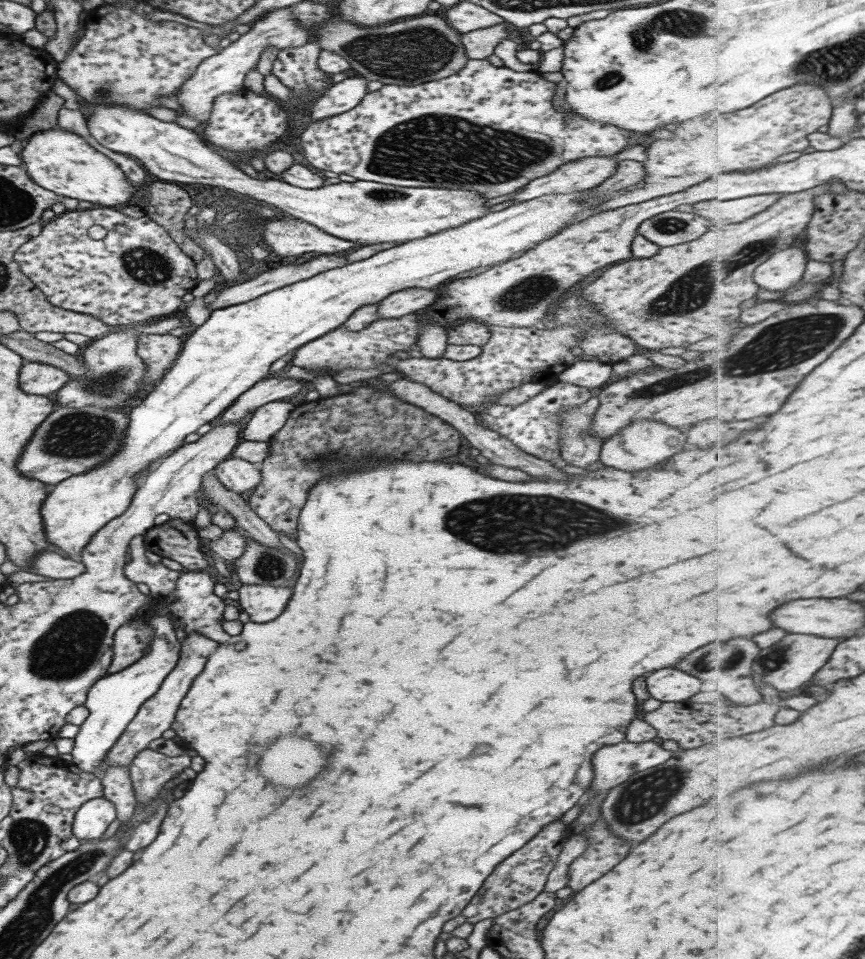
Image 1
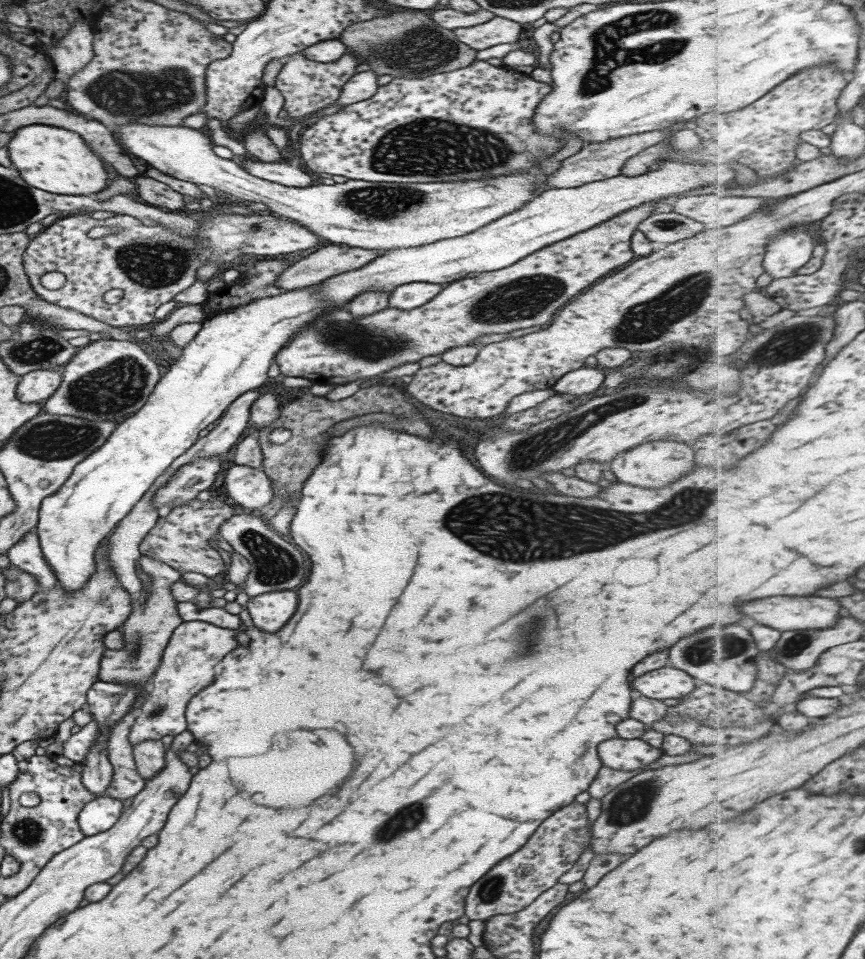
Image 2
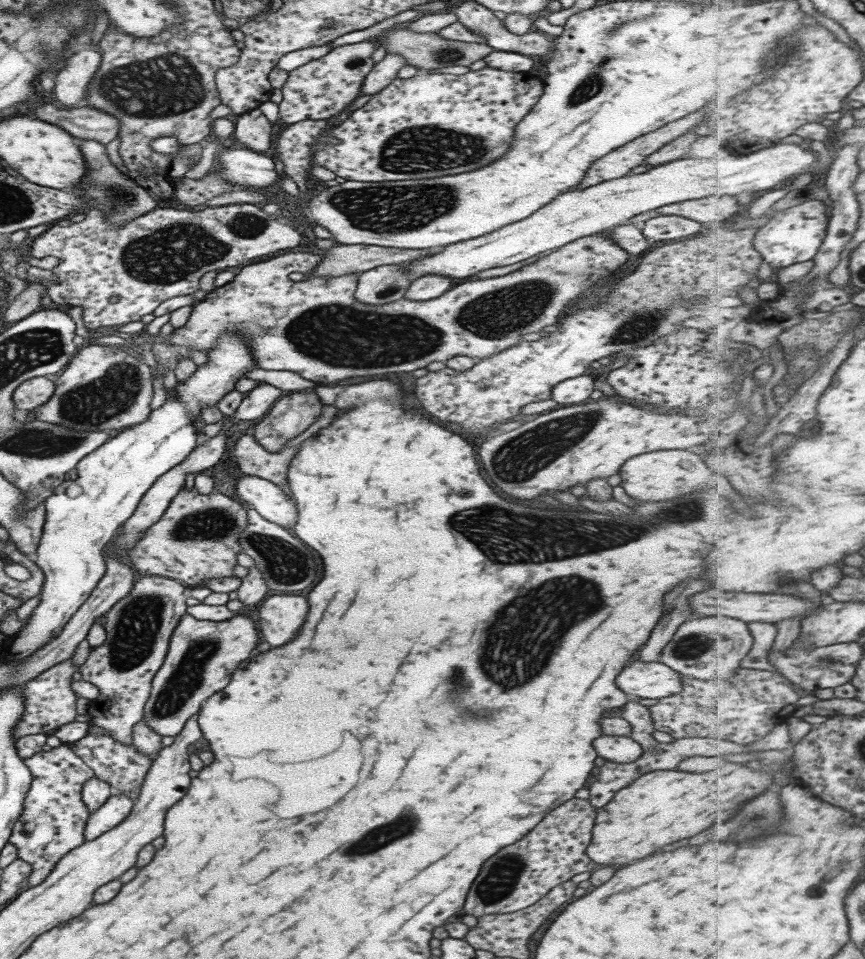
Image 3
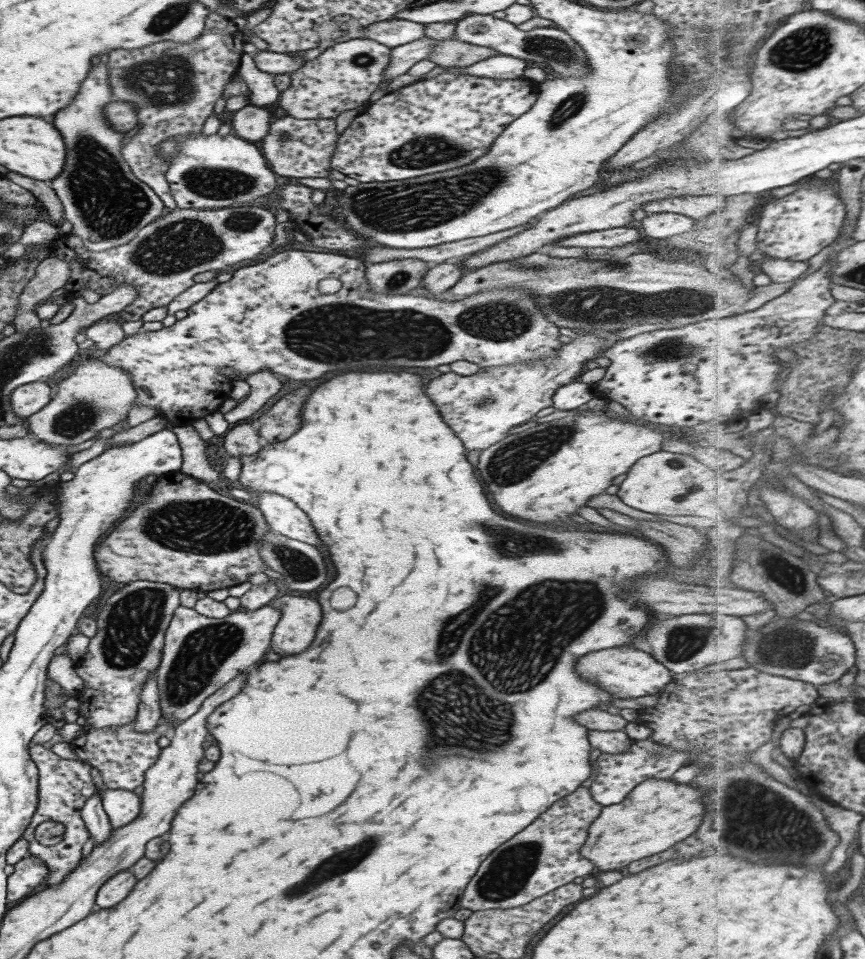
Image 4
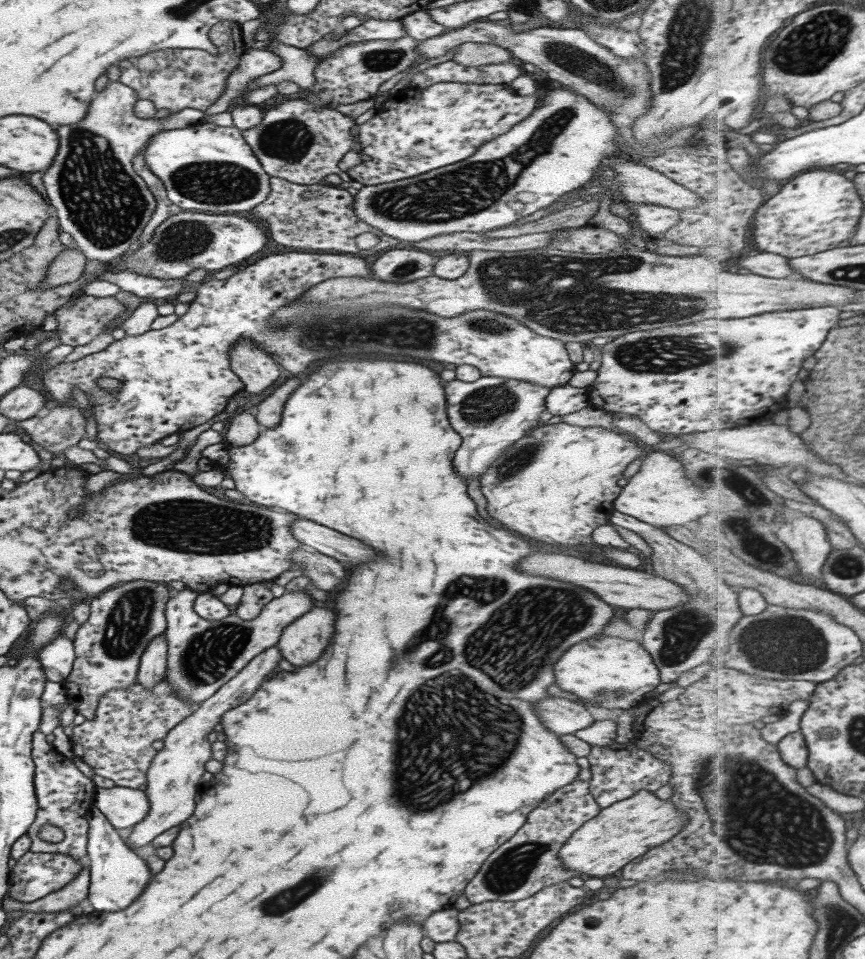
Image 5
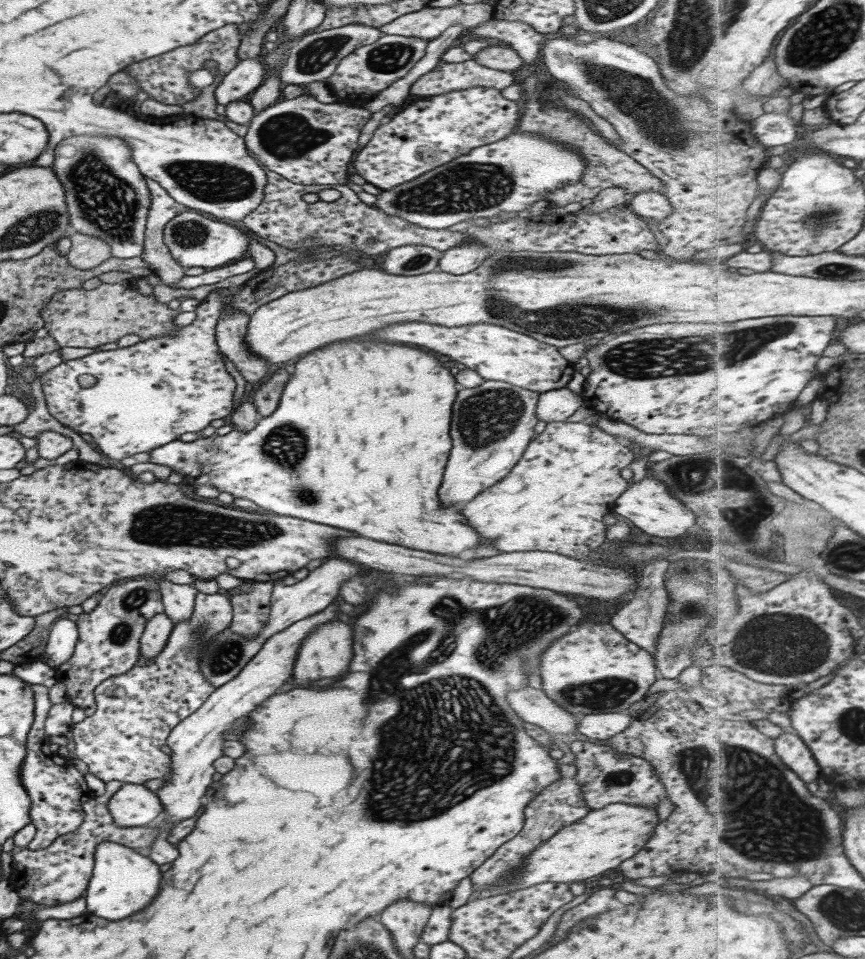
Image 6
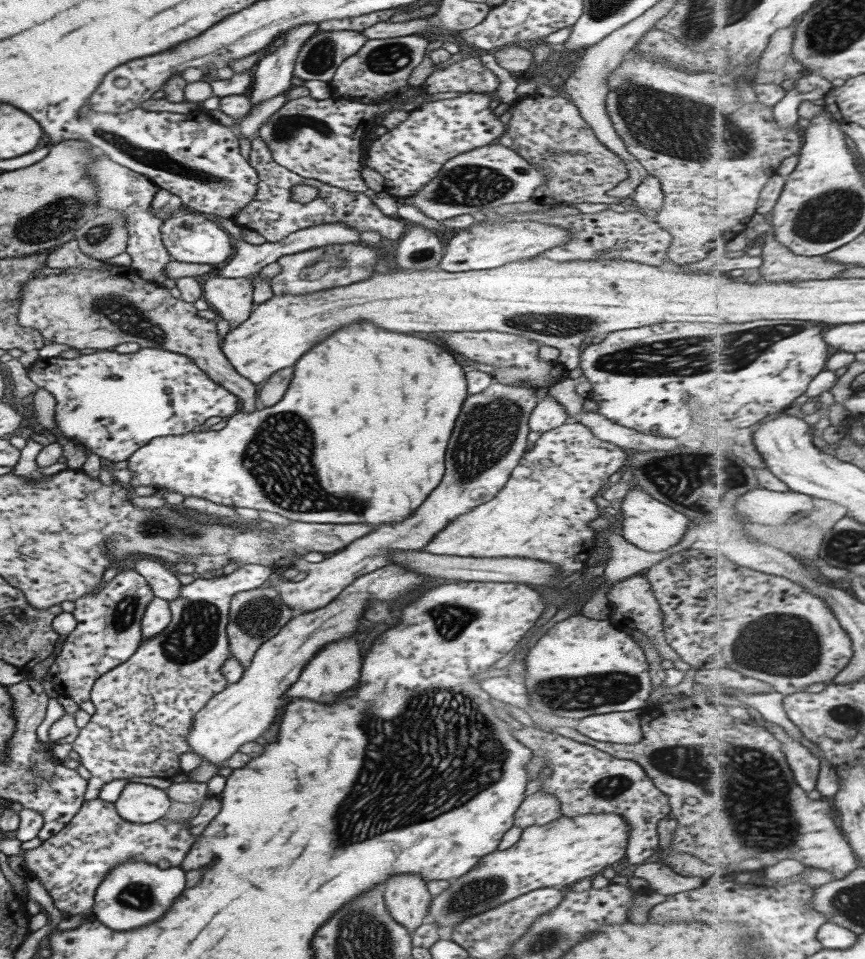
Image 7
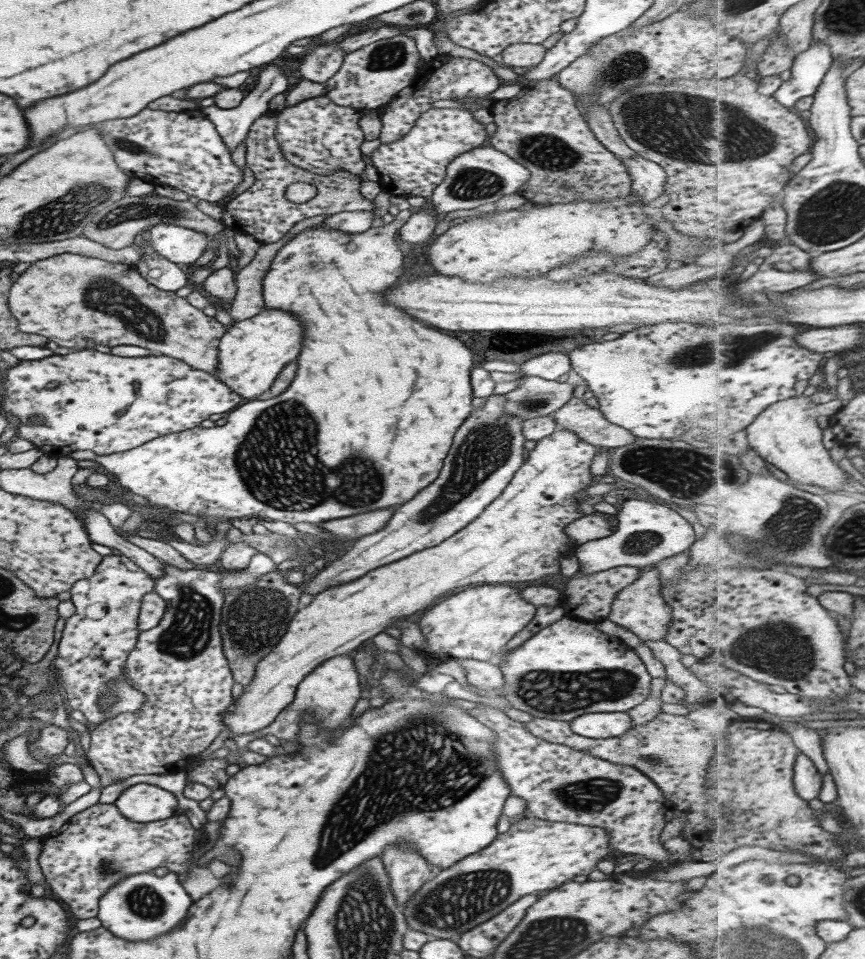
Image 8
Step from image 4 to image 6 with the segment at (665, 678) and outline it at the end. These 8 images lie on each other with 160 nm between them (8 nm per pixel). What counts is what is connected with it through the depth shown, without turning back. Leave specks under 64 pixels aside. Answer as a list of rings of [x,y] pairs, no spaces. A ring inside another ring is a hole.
[[[609,623],[591,624],[591,626],[583,624],[577,630],[567,632],[555,642],[551,642],[549,648],[545,648],[545,652],[541,654],[539,676],[541,676],[542,692],[547,699],[567,712],[584,715],[618,713],[627,710],[631,704],[647,696],[647,688],[658,677],[653,657],[646,650],[629,642]]]

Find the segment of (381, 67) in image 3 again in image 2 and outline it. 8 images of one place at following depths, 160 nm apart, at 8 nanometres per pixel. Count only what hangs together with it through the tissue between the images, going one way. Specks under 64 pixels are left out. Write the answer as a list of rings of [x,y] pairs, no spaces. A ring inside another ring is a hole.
[[[371,69],[363,72],[358,72],[351,75],[351,78],[341,86],[339,98],[333,101],[331,106],[338,106],[343,108],[349,104],[367,100],[375,94],[377,86],[378,74]]]

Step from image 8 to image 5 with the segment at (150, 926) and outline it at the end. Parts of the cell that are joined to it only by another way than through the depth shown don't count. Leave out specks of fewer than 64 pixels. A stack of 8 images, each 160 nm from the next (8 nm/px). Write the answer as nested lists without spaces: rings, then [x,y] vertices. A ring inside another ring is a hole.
[[[95,806],[90,808],[85,818],[88,822],[85,863],[89,866],[87,902],[94,912],[117,912],[127,908],[133,898],[141,894],[145,882],[149,882],[149,870],[145,861],[119,838],[104,814]]]

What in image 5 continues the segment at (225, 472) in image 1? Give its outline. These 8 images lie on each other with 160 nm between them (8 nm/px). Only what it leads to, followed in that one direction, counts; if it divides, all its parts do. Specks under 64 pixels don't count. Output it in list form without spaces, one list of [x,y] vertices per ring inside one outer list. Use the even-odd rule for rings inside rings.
[[[296,515],[290,524],[290,531],[293,538],[300,544],[310,546],[335,561],[351,562],[355,565],[375,560],[377,556],[373,548],[365,548],[365,544],[361,544],[360,540],[342,535],[340,532]]]

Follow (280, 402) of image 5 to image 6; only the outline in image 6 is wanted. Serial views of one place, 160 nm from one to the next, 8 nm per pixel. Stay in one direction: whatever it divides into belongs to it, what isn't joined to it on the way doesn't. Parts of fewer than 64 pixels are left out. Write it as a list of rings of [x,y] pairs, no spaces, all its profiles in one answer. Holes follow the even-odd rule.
[[[284,369],[276,370],[258,387],[253,394],[252,403],[259,416],[269,416],[275,410],[289,375]]]

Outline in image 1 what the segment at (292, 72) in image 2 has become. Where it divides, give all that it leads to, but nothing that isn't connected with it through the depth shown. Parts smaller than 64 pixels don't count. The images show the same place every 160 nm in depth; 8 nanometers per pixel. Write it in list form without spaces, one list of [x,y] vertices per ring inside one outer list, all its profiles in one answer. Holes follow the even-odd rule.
[[[318,40],[281,49],[276,54],[270,73],[287,86],[293,96],[305,100],[313,92],[315,98],[315,94],[321,95],[332,84],[331,76],[318,67],[320,49]]]

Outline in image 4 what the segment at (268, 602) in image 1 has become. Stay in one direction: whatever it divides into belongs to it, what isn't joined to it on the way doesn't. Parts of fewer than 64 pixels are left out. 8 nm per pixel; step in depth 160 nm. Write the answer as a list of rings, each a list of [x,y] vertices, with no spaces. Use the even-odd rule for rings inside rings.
[[[282,591],[270,605],[280,612],[279,621],[273,628],[269,650],[279,656],[293,656],[303,652],[321,620],[321,610],[315,599],[301,596],[288,596]]]

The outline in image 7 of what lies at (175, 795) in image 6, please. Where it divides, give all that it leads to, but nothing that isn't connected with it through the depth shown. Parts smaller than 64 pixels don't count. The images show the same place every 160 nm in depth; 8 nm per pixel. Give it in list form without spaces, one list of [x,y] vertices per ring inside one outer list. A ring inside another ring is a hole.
[[[387,564],[375,571],[363,574],[349,584],[324,607],[304,612],[290,620],[269,640],[254,652],[249,666],[235,684],[209,699],[207,704],[193,715],[190,731],[186,736],[190,751],[203,757],[205,763],[219,764],[227,760],[246,742],[259,738],[276,720],[275,712],[282,704],[283,693],[298,679],[303,667],[326,644],[347,636],[358,636],[358,620],[372,600],[401,602],[405,596],[429,584],[436,578],[413,574],[401,565]]]

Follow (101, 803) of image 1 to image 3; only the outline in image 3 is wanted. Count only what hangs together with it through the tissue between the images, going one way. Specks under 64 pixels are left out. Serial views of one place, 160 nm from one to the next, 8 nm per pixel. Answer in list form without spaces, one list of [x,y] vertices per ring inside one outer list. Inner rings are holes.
[[[114,792],[97,810],[89,813],[83,830],[84,840],[93,840],[116,827],[129,814],[132,804],[127,794]]]

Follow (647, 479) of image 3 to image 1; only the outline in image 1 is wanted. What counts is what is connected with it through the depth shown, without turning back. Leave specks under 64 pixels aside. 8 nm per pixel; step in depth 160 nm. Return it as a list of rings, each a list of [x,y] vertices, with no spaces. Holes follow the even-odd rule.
[[[651,417],[640,418],[603,440],[598,460],[604,466],[625,470],[625,472],[647,470],[647,468],[653,468],[655,464],[667,460],[669,456],[681,452],[683,444],[685,444],[685,434],[682,430],[673,428],[659,420],[652,420]]]

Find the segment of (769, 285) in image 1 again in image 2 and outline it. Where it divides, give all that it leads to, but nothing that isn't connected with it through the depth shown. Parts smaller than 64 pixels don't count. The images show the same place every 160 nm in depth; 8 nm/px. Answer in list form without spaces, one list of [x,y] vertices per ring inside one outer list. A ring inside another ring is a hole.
[[[815,224],[801,226],[783,235],[777,235],[768,244],[768,251],[763,258],[766,272],[773,279],[787,279],[799,274],[816,250],[817,240],[809,236]]]

